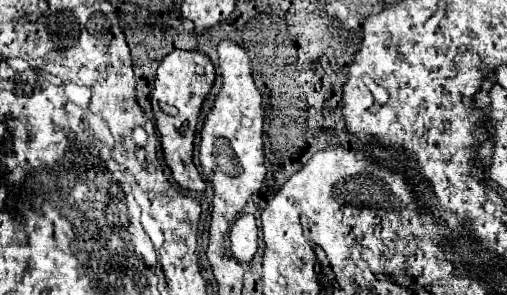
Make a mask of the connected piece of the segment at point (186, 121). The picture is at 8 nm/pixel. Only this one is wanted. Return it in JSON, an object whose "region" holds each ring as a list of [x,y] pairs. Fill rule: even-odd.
{"region":[[[174,50],[172,54],[168,54],[162,60],[162,64],[158,68],[156,82],[154,82],[152,110],[154,110],[158,132],[162,136],[164,158],[172,170],[174,180],[186,190],[204,192],[204,188],[206,188],[198,168],[192,162],[192,148],[194,148],[194,136],[196,136],[196,124],[198,124],[200,108],[202,108],[202,102],[206,100],[206,96],[210,94],[214,80],[216,80],[216,68],[206,54]],[[168,106],[176,108],[176,114],[166,112],[164,108],[168,108]]]}

